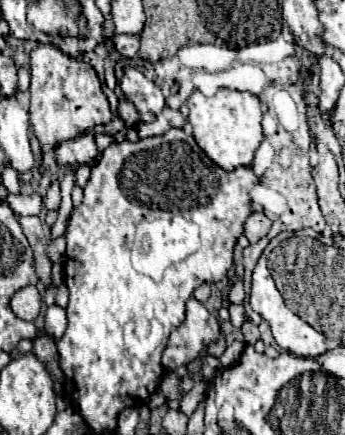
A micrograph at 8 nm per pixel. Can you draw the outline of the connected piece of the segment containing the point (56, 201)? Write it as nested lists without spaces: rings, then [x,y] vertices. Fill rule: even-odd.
[[[50,184],[48,194],[44,196],[44,206],[50,212],[56,212],[58,210],[58,206],[60,206],[60,186],[58,184]]]

